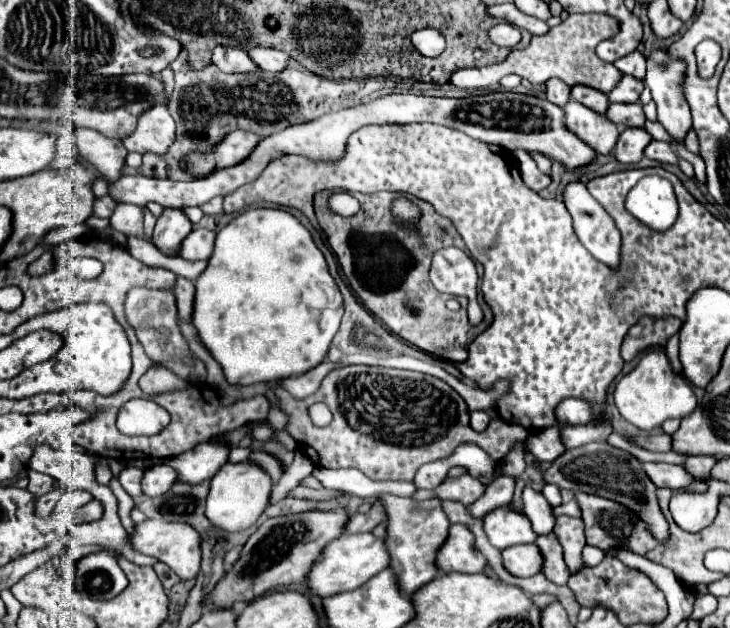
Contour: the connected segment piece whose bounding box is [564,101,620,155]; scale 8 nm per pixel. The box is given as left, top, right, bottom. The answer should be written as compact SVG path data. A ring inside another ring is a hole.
M568 101L564 105L564 123L568 131L572 131L576 137L586 141L588 147L602 155L612 153L620 133L620 129L610 125L606 117L598 117L598 113L578 105L576 101Z

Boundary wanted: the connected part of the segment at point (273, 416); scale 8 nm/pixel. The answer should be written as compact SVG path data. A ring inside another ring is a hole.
M272 409L269 410L268 413L268 421L276 427L276 431L286 431L286 421L288 421L288 417L286 417L286 413L284 411L280 411L280 409Z

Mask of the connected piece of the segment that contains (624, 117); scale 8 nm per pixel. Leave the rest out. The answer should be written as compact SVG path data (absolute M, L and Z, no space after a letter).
M640 103L610 105L606 111L606 117L616 125L626 125L626 127L644 127L644 123L646 123L646 117L644 117Z

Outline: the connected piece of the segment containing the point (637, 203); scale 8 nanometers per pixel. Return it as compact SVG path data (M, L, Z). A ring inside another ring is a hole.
M657 175L643 177L629 191L625 208L632 217L654 231L666 231L678 217L672 185Z

